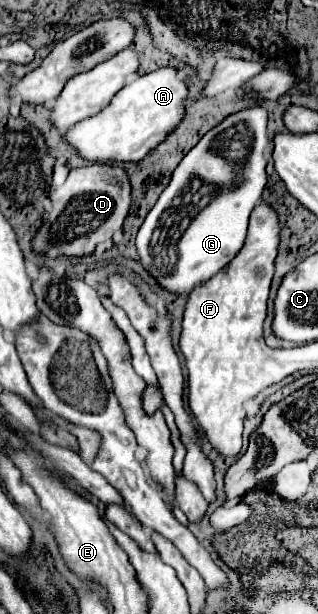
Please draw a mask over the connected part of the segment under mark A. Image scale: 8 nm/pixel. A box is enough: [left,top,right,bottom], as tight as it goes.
[65,67,187,161]

